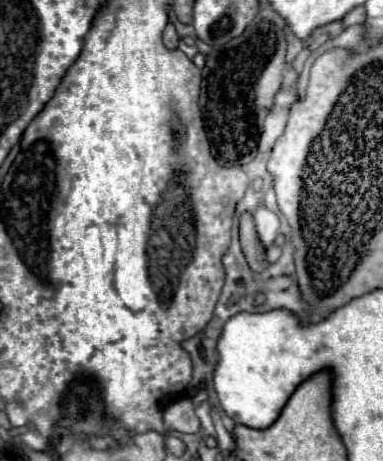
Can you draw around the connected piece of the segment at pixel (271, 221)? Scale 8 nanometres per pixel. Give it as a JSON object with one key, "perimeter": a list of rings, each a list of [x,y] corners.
{"perimeter":[[[257,208],[253,216],[255,216],[259,240],[263,242],[265,248],[269,248],[279,234],[279,216],[275,212],[271,212],[269,208]]]}

